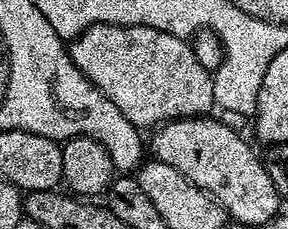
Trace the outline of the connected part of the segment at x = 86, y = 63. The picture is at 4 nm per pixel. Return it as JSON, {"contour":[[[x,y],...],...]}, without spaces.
{"contour":[[[99,23],[72,38],[68,51],[85,78],[138,127],[156,127],[184,117],[204,117],[214,108],[214,74],[195,59],[193,46],[186,38],[146,25]]]}

